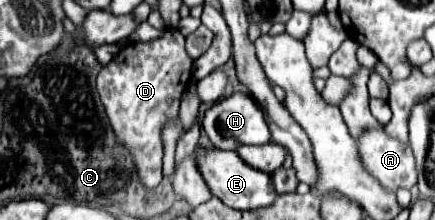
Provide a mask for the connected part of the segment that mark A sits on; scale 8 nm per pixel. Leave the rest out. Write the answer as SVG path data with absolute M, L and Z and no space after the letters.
M370 128L356 138L356 146L358 146L358 154L360 154L360 162L362 162L364 170L370 172L370 176L374 180L378 180L386 192L396 194L400 188L410 190L416 184L418 174L416 174L414 154L412 154L412 148L408 142L388 136L384 128Z

